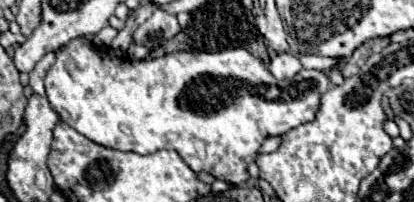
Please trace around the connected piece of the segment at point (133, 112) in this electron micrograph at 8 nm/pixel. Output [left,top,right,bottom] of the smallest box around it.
[44,37,332,185]

